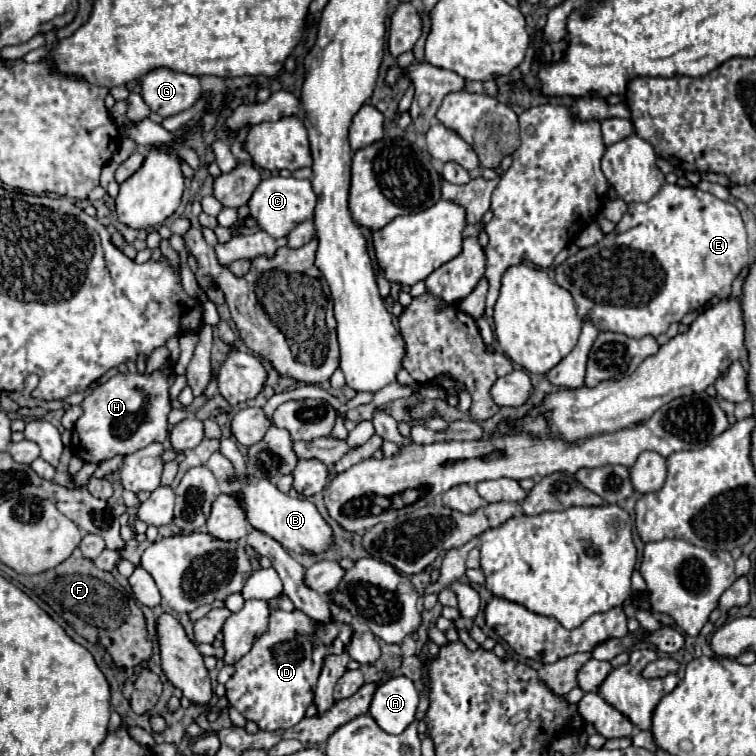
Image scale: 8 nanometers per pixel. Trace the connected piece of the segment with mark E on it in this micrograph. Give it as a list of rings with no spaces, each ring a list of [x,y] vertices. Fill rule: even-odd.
[[[664,183],[660,187],[660,191],[648,201],[648,203],[632,203],[628,207],[628,213],[622,217],[622,221],[616,225],[616,229],[610,233],[610,235],[604,235],[604,239],[592,247],[586,247],[586,249],[580,249],[576,255],[568,257],[562,265],[558,265],[554,269],[554,277],[556,277],[556,283],[566,289],[574,303],[576,303],[576,309],[578,309],[578,315],[584,319],[584,321],[590,321],[598,331],[612,331],[612,333],[624,333],[628,337],[634,337],[634,339],[640,339],[644,335],[652,335],[652,337],[658,337],[662,333],[666,333],[666,329],[670,327],[670,323],[674,321],[680,321],[688,311],[698,311],[702,309],[712,297],[718,297],[718,299],[726,299],[730,297],[730,285],[734,281],[734,277],[740,273],[740,269],[744,265],[750,263],[750,253],[748,253],[748,237],[746,237],[746,227],[744,227],[744,221],[740,217],[740,211],[728,203],[728,201],[722,201],[718,197],[714,197],[712,193],[704,193],[700,191],[698,187],[680,187],[680,185],[668,185]]]

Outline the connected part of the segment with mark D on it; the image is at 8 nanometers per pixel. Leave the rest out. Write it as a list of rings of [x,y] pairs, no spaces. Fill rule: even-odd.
[[[272,609],[268,617],[268,629],[254,641],[250,653],[246,653],[234,667],[236,673],[226,683],[226,697],[232,707],[236,707],[248,721],[254,721],[262,731],[276,731],[276,729],[290,729],[304,719],[308,705],[314,701],[314,687],[324,667],[326,657],[342,655],[354,635],[354,627],[330,619],[328,623],[314,625],[314,622],[302,611],[282,611]]]

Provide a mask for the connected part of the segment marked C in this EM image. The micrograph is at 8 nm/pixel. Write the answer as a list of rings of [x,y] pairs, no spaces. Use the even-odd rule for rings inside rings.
[[[280,175],[262,179],[248,201],[250,217],[258,223],[260,229],[270,233],[272,237],[286,237],[298,223],[312,219],[314,205],[316,205],[316,195],[314,195],[312,183],[308,179],[280,177]]]

